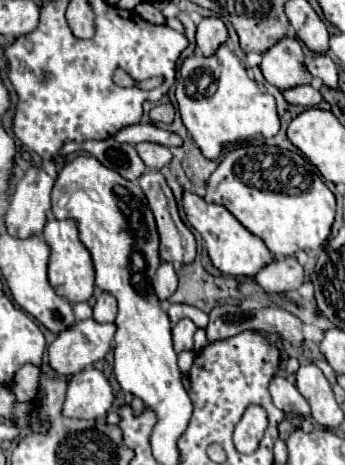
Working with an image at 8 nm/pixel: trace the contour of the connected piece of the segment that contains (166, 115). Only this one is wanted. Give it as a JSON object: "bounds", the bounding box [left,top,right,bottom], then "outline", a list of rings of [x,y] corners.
{"bounds":[150,103,174,123],"outline":[[[160,103],[150,111],[152,121],[162,121],[162,123],[172,123],[174,121],[174,107],[170,103]]]}

